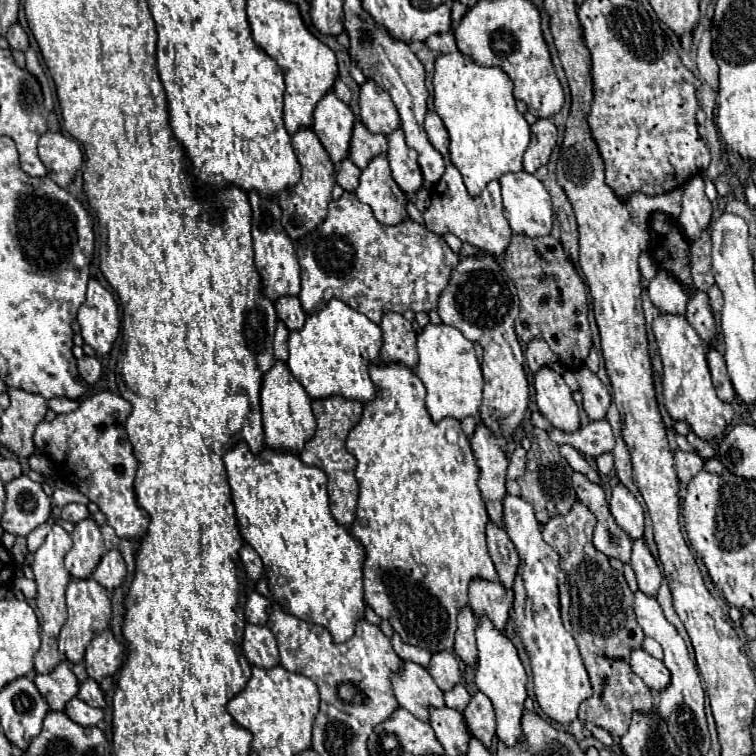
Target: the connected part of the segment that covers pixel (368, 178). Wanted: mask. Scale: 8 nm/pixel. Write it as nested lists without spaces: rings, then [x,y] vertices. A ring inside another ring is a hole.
[[[377,154],[361,170],[357,198],[373,208],[375,218],[381,224],[397,224],[407,218],[407,196],[391,176],[387,154]]]

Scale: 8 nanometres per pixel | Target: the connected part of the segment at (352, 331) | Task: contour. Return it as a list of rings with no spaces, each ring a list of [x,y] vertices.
[[[333,298],[327,306],[307,316],[301,330],[289,332],[289,360],[287,366],[299,384],[307,390],[309,398],[327,398],[341,394],[359,402],[375,398],[375,384],[369,378],[369,362],[379,362],[381,330],[365,314],[353,310],[345,302]]]

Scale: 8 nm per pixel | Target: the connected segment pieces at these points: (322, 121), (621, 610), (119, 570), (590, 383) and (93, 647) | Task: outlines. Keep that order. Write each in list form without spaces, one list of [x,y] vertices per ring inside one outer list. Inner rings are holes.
[[[327,92],[317,102],[313,112],[313,130],[329,152],[333,164],[339,164],[343,158],[347,158],[353,124],[355,116],[351,108],[341,102],[333,92]]]
[[[575,502],[565,516],[553,516],[543,526],[543,540],[561,556],[559,572],[559,600],[563,626],[575,638],[589,680],[593,696],[579,706],[579,720],[593,722],[613,736],[623,736],[631,722],[633,710],[651,710],[653,698],[645,682],[631,670],[629,652],[643,644],[643,630],[633,614],[633,592],[623,574],[611,568],[609,558],[593,546],[593,528],[597,518]]]
[[[109,550],[103,554],[97,570],[93,572],[93,580],[99,582],[103,588],[113,590],[117,586],[121,586],[123,578],[125,578],[127,570],[125,570],[125,560],[119,554],[119,550]]]
[[[581,366],[575,372],[575,378],[577,378],[579,386],[581,386],[583,408],[585,408],[587,416],[589,416],[589,420],[603,420],[605,414],[607,414],[607,408],[611,404],[611,396],[607,392],[605,384],[587,366]]]
[[[111,630],[97,634],[85,652],[85,668],[91,678],[101,682],[105,676],[113,676],[123,664],[123,644],[113,636]]]

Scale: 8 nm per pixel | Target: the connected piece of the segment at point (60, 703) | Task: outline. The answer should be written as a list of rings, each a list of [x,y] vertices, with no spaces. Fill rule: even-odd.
[[[61,660],[55,666],[55,670],[49,674],[37,674],[35,684],[43,694],[43,698],[49,702],[51,710],[57,710],[57,712],[61,712],[65,704],[73,696],[77,696],[77,686],[79,686],[67,660]]]

